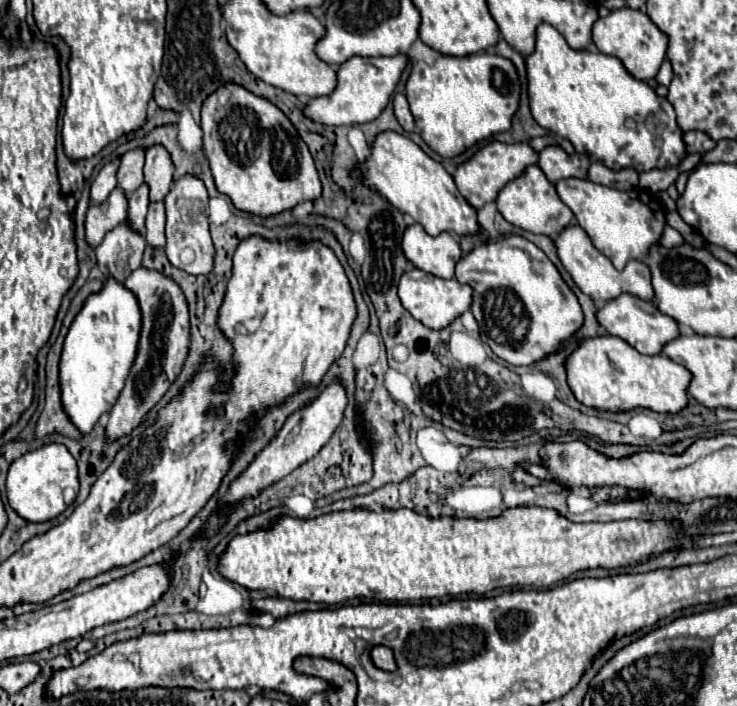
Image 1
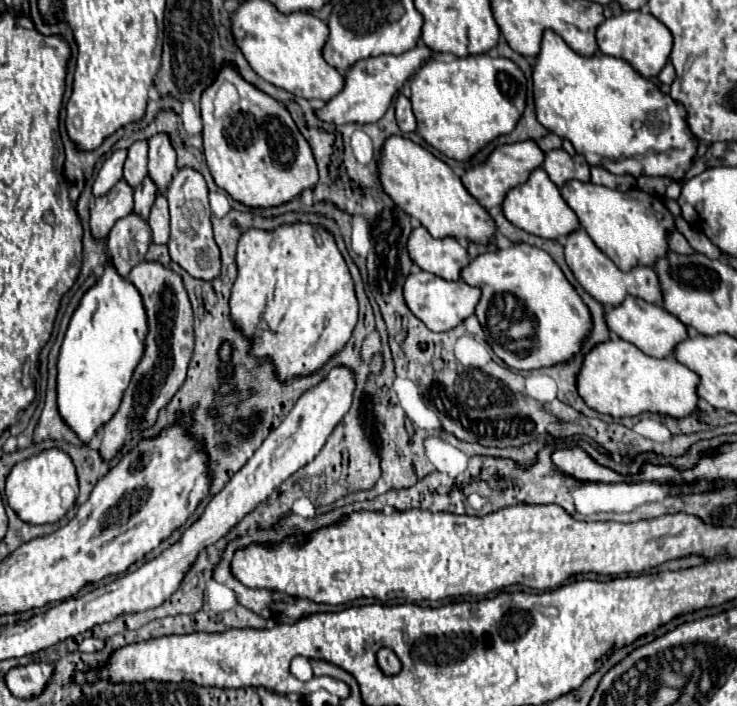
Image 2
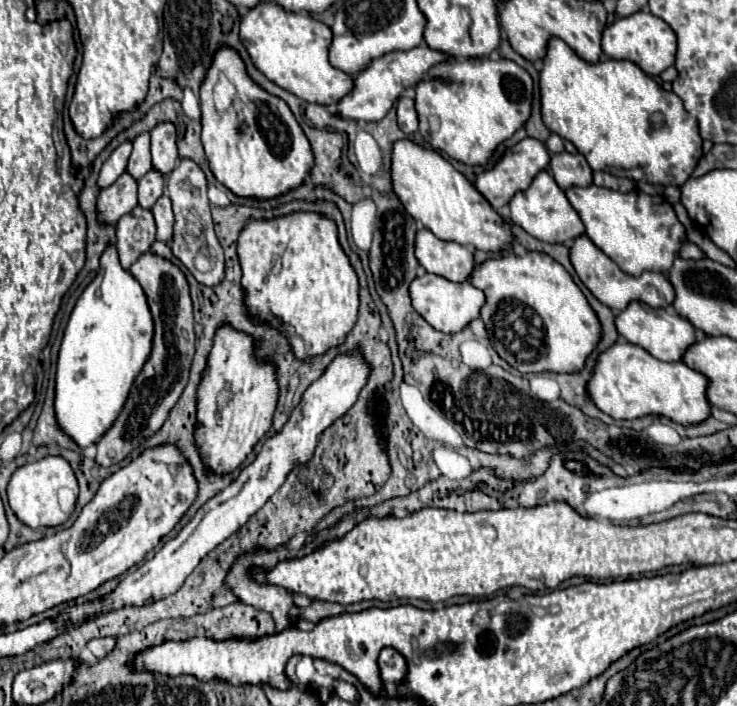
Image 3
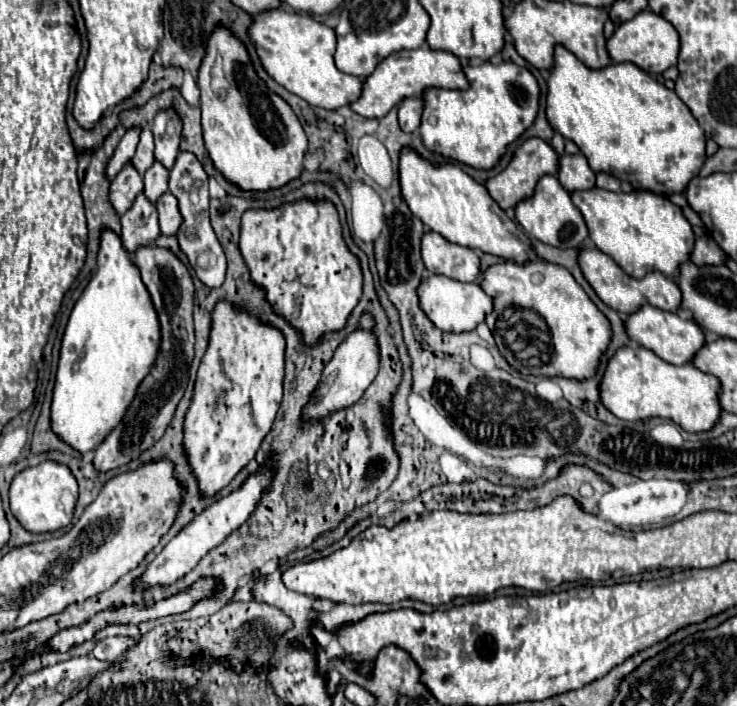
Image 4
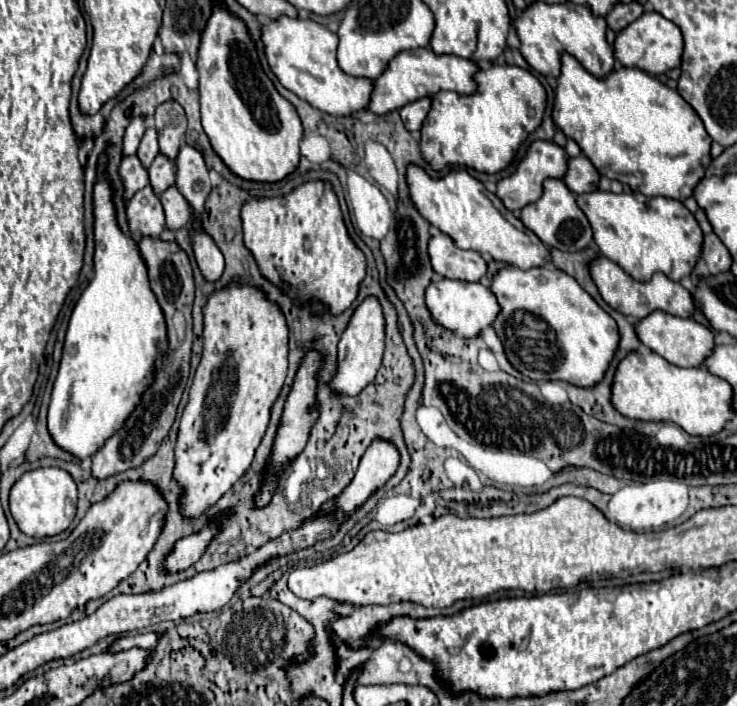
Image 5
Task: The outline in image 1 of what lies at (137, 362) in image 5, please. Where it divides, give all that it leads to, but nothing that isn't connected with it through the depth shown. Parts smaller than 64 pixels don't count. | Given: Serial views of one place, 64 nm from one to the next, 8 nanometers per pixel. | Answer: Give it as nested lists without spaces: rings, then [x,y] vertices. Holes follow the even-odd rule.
[[[106,280],[102,292],[92,294],[74,318],[60,358],[62,406],[82,434],[88,434],[100,416],[116,402],[136,356],[138,336],[140,308],[136,296],[116,280]]]

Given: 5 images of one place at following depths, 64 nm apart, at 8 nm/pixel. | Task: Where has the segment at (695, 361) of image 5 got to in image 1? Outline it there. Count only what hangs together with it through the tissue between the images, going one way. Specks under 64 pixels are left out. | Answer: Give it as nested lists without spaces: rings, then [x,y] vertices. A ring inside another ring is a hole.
[[[620,294],[604,302],[602,306],[598,306],[596,318],[598,318],[598,324],[608,334],[622,338],[632,348],[636,348],[640,354],[660,354],[662,346],[668,340],[674,340],[678,336],[678,324],[670,316],[662,314],[652,302],[640,300],[638,296],[632,296],[632,294]]]

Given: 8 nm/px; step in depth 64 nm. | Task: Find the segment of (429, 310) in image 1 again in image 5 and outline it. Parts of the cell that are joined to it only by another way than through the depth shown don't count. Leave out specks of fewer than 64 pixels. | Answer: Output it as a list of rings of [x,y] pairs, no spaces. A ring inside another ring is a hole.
[[[434,278],[430,282],[430,286],[426,288],[426,306],[436,324],[444,326],[446,330],[462,338],[476,336],[482,328],[490,326],[492,316],[500,312],[500,306],[496,304],[496,296],[492,296],[492,292],[480,282],[462,282],[462,280],[448,280],[448,278]]]

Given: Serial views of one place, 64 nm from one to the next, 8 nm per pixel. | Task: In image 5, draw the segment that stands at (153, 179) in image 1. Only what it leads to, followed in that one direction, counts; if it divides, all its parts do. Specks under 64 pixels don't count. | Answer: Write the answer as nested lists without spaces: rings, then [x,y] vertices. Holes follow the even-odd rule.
[[[168,102],[156,108],[156,132],[158,132],[158,146],[160,154],[168,160],[178,156],[184,132],[186,132],[186,116],[180,104]]]

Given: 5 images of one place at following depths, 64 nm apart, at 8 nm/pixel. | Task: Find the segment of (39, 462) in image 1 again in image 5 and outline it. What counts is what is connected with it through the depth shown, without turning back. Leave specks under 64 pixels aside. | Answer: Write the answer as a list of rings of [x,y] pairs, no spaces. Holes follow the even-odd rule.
[[[36,468],[24,472],[12,486],[10,512],[24,534],[34,538],[46,538],[64,532],[72,524],[74,514],[66,512],[66,498],[72,498],[72,502],[76,502],[76,482],[72,480],[72,476],[62,468]]]

